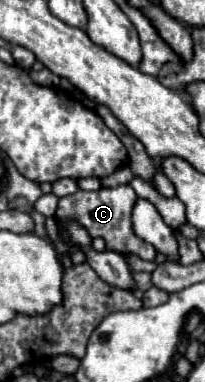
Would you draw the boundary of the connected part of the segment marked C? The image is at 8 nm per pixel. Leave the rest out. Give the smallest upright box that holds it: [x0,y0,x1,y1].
[55,184,157,260]

